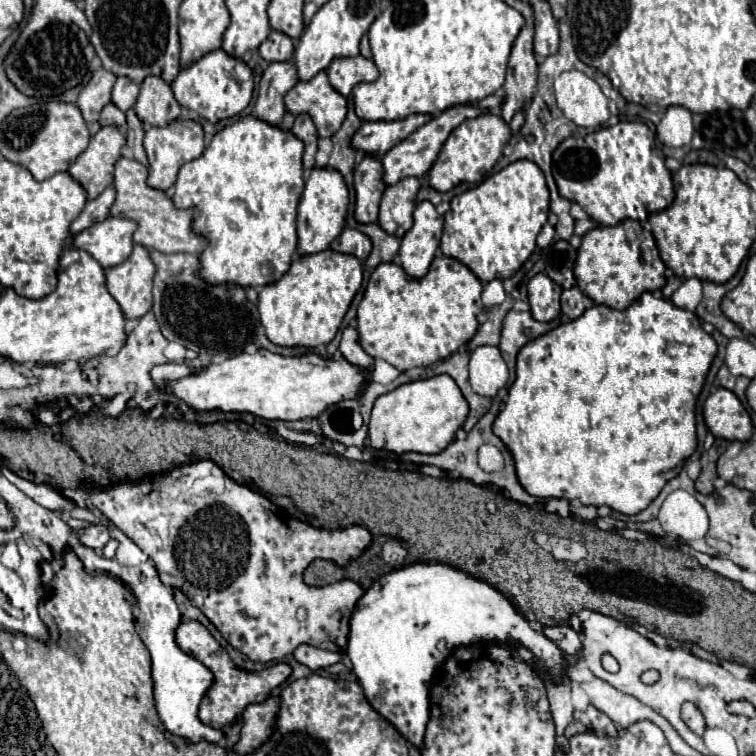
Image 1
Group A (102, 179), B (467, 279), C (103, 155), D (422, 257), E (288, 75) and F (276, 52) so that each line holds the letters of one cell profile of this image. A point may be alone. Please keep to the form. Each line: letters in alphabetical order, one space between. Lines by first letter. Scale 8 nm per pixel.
A C
B
D
E
F

